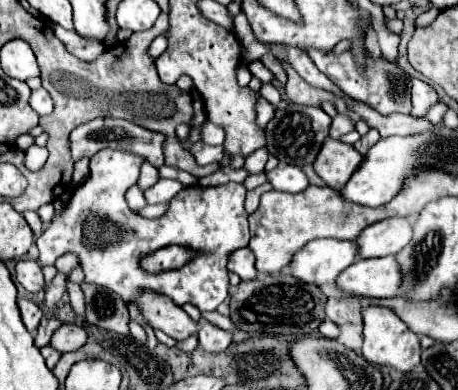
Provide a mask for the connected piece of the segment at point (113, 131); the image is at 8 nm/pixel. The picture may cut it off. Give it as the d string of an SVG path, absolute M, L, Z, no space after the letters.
M111 117L93 119L89 123L79 125L77 129L73 129L71 139L69 139L69 149L71 149L71 159L73 161L79 161L81 157L93 157L97 151L101 151L105 147L129 151L129 153L135 153L135 155L141 155L141 157L163 157L161 145L163 145L163 135L161 133L143 129L143 127L139 127L131 121L125 121L125 119L111 119Z

